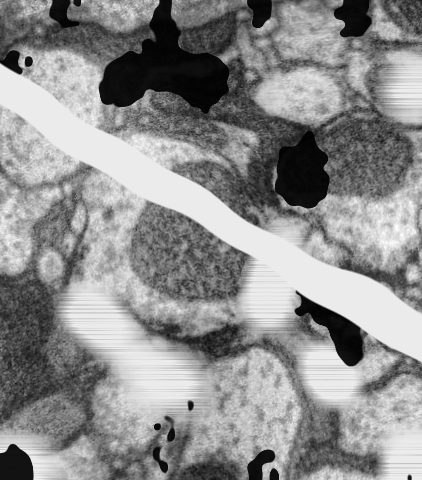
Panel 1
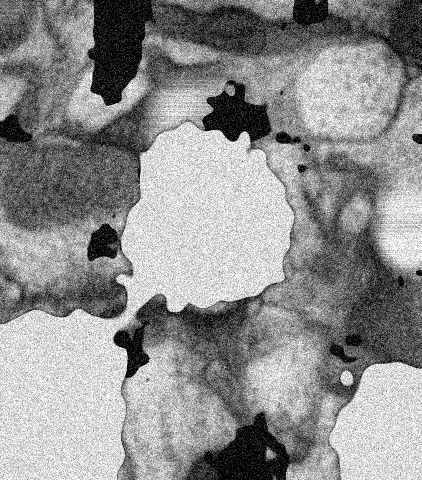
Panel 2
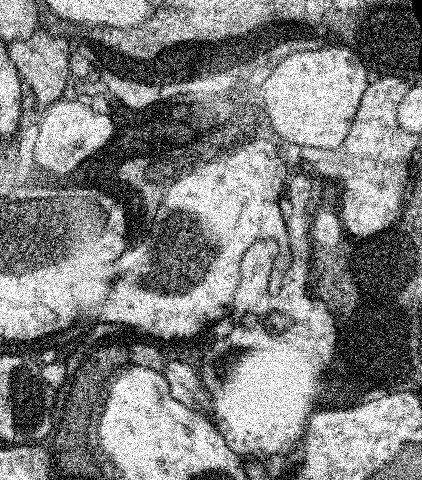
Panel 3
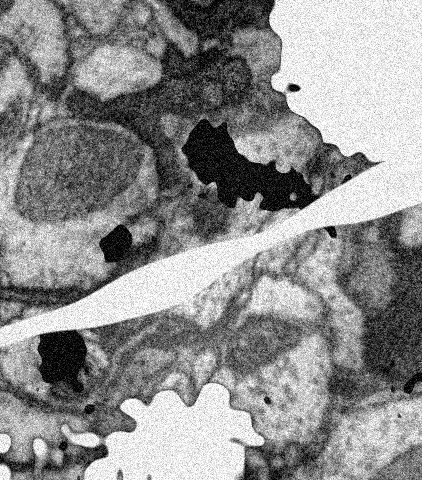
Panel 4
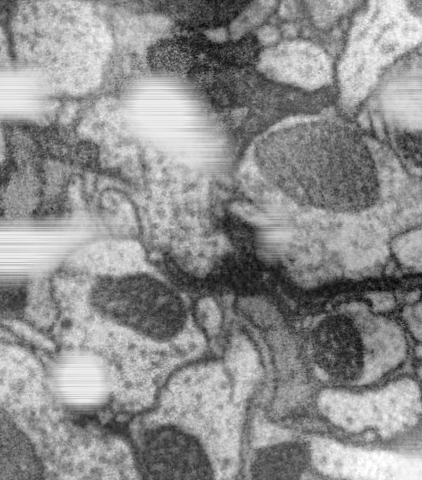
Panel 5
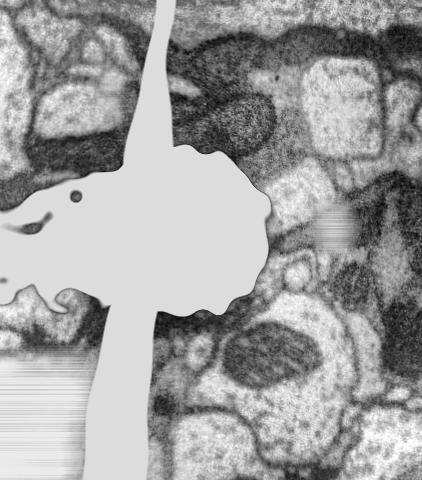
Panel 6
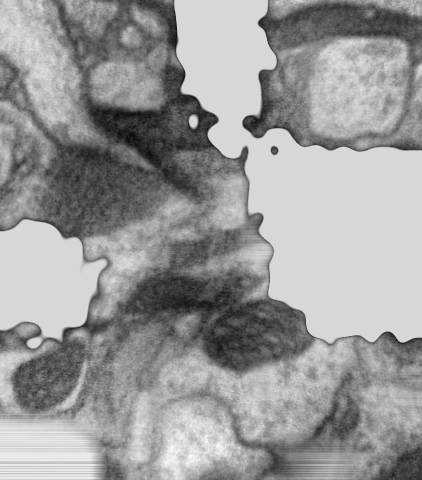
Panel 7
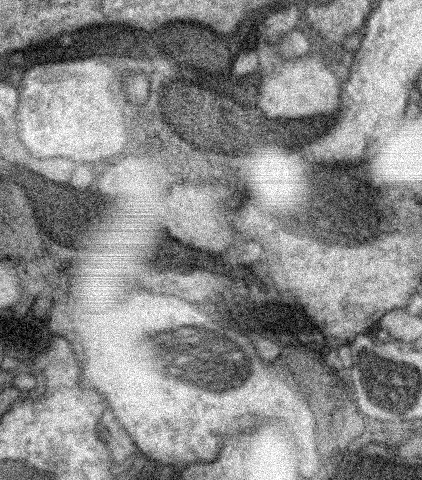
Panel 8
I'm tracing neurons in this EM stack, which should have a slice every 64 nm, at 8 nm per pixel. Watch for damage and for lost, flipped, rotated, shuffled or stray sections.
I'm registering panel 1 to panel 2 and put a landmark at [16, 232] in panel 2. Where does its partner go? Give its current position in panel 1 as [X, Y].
[393, 201]

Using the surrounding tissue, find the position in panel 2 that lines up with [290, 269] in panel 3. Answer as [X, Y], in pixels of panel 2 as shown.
[314, 247]

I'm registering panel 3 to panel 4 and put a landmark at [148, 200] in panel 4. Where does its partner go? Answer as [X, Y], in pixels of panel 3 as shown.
[121, 251]

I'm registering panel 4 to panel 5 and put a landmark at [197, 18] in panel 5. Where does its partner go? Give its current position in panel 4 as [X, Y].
[217, 29]

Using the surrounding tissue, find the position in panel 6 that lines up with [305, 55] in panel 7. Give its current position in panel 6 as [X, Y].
[300, 74]

